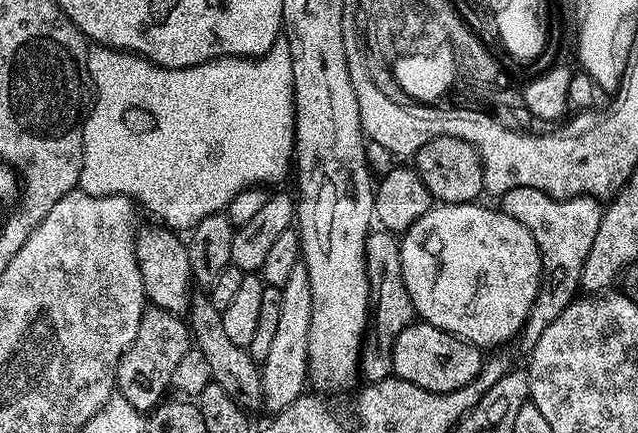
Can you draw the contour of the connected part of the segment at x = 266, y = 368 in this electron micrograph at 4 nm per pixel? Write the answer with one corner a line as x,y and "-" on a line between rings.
300,259
292,267
288,275
288,282
281,286
281,305
279,325
275,332
275,339
271,342
271,350
264,362
261,362
261,393
263,410
267,414
275,415
286,410
299,397
303,396
309,378
307,363
308,331
311,327
312,291
308,280
307,265

